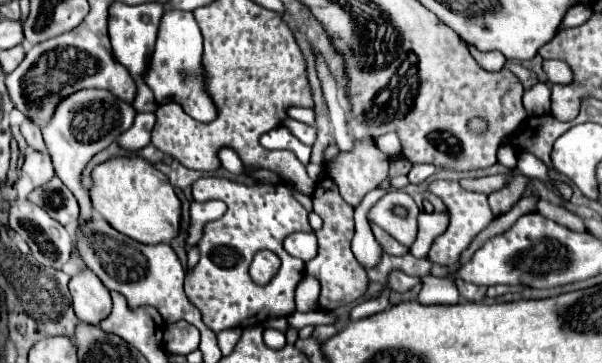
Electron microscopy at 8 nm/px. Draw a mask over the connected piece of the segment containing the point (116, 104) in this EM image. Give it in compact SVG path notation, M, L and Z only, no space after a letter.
M90 89L90 91L78 91L70 97L66 97L50 125L42 129L44 141L46 141L46 151L52 157L54 171L62 179L62 183L78 197L80 203L80 221L92 221L92 201L88 191L82 187L82 171L88 165L88 161L102 149L106 149L112 141L116 141L124 131L128 131L134 123L136 111L132 109L130 103L124 103L110 91L100 91L100 89Z

